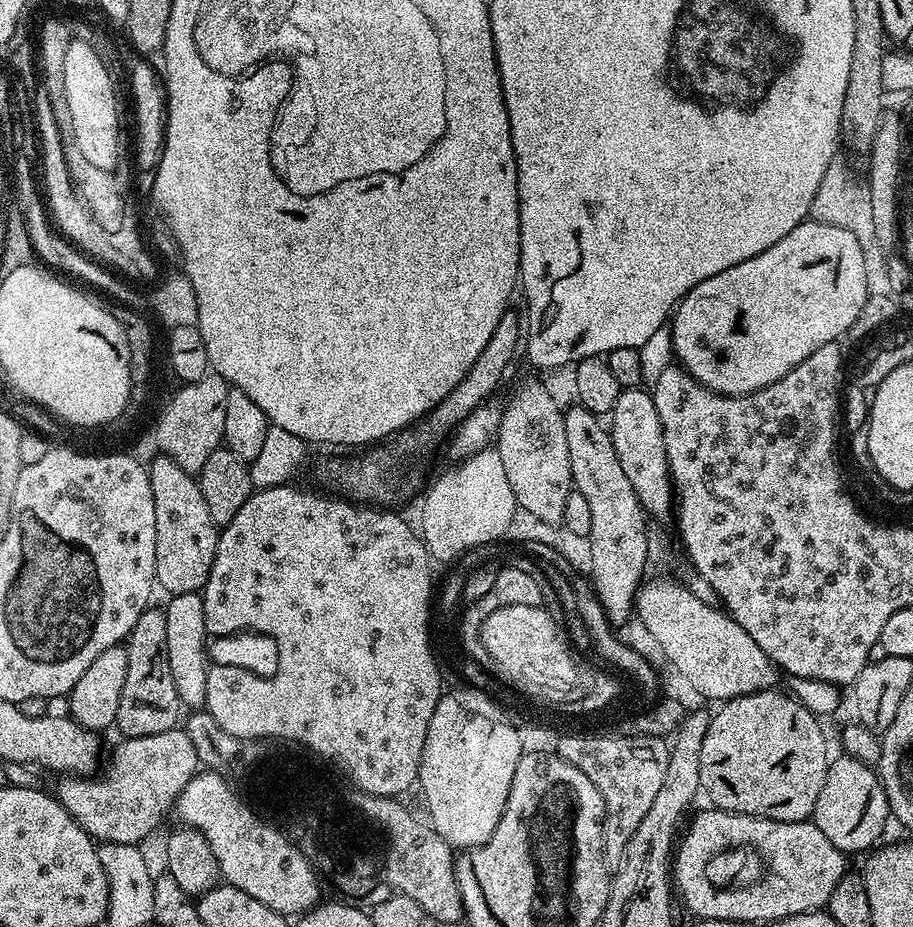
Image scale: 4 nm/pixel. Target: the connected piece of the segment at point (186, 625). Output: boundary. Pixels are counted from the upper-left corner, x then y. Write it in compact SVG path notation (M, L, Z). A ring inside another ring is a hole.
M191 592L172 596L169 601L162 609L166 618L167 653L172 663L170 674L174 677L174 690L178 690L178 698L185 709L200 710L206 705L206 678L210 667L204 598L200 592Z

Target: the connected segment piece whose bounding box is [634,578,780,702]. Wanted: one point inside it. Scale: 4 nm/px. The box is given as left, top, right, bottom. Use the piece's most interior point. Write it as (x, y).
(720, 658)

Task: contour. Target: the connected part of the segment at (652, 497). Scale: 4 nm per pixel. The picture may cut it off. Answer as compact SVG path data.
M640 386L623 389L618 394L618 402L614 402L611 420L612 445L618 454L618 462L622 462L622 471L630 478L630 486L634 486L638 502L651 519L653 516L656 522L664 522L660 520L667 516L669 519L674 512L674 485L666 458L666 442L662 438L662 422L651 391Z

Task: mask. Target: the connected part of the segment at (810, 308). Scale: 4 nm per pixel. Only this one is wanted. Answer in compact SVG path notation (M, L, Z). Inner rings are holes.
M811 218L803 220L798 226L794 226L794 230L790 230L790 234L786 234L786 238L780 239L779 242L772 242L770 250L762 250L762 254L754 254L754 258L746 258L746 262L738 262L738 266L730 266L730 270L722 270L722 274L714 274L714 278L706 278L706 282L698 282L694 290L690 290L680 299L670 317L672 355L678 361L679 367L689 372L701 386L709 388L719 396L745 396L751 392L757 392L778 382L778 378L790 374L790 370L794 370L798 362L806 362L806 358L810 358L814 350L819 350L821 346L827 344L835 344L841 338L847 337L850 326L854 325L855 319L862 311L863 303L869 296L869 281L870 269L864 260L864 251L858 238L854 238L850 230L842 226L823 224L821 220Z

